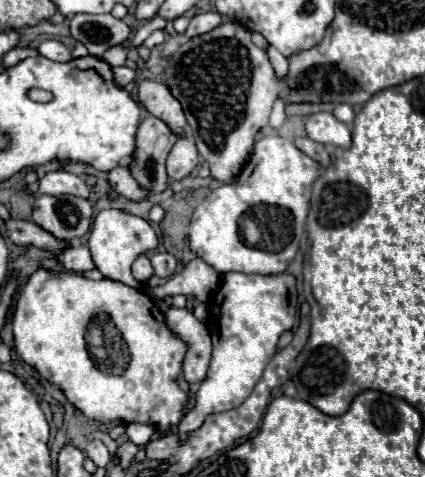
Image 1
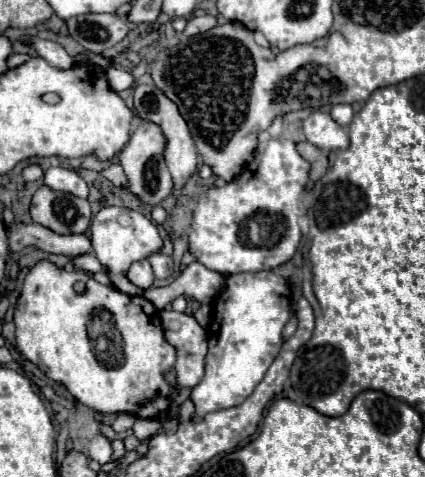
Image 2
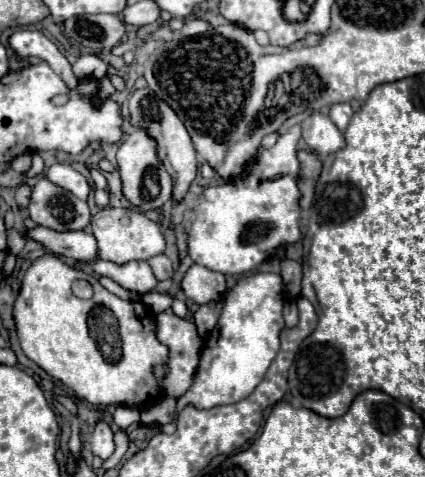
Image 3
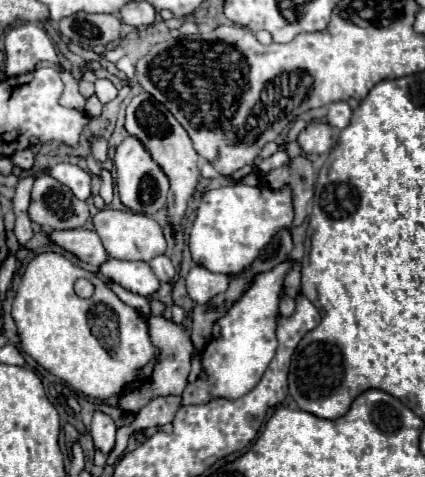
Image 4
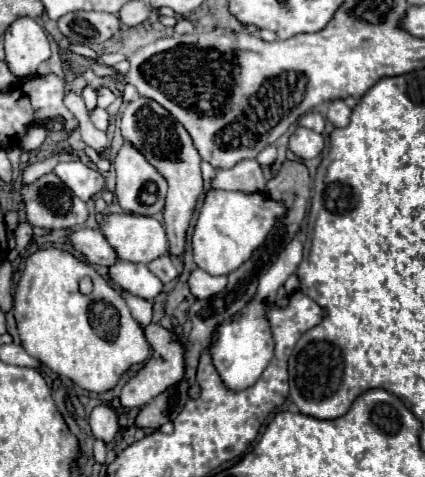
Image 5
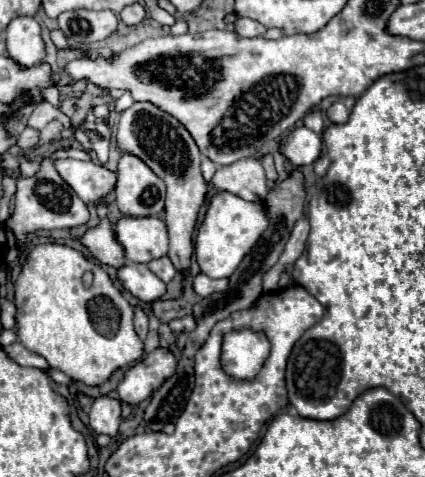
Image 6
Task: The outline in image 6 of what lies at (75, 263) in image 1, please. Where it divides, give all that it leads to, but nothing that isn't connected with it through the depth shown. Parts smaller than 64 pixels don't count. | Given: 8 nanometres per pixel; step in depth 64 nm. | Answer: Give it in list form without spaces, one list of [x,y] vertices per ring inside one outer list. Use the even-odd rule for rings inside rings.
[[[126,262],[122,268],[118,268],[118,280],[124,290],[146,304],[160,300],[166,292],[166,284],[156,274],[152,274],[146,264]]]

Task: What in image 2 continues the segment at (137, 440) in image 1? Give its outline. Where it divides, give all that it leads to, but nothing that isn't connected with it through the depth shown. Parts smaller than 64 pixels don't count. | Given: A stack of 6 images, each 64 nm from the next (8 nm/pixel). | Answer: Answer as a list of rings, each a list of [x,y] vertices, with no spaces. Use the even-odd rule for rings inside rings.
[[[138,418],[136,422],[134,422],[134,426],[132,426],[132,434],[140,440],[140,442],[146,442],[148,438],[152,438],[158,430],[160,430],[160,422],[158,420],[142,420],[142,418]]]

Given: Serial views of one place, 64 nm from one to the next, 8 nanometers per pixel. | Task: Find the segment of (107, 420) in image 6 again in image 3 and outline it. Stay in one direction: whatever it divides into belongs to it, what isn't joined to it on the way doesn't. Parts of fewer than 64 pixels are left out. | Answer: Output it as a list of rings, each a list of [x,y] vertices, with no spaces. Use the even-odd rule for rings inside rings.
[[[98,422],[96,428],[94,428],[94,434],[90,438],[90,450],[94,456],[102,458],[102,460],[108,460],[114,452],[114,442],[112,442],[112,430],[106,422]]]

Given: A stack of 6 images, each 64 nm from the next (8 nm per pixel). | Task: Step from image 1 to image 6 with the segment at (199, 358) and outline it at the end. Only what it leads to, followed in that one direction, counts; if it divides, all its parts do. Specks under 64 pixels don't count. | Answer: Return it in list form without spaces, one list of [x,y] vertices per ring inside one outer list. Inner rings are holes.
[[[156,348],[144,360],[140,360],[134,368],[130,368],[124,380],[118,386],[120,402],[124,404],[140,404],[150,394],[154,394],[164,380],[176,374],[178,358],[170,352],[170,348]]]

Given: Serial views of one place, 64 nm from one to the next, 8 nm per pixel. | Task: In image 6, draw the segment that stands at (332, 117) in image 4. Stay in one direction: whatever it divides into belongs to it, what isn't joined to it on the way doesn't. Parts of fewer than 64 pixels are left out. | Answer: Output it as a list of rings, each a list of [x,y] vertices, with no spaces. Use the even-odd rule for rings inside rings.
[[[338,100],[338,102],[334,102],[328,110],[326,110],[326,116],[328,116],[328,120],[330,122],[334,122],[334,124],[346,124],[348,122],[348,110],[346,110],[346,106]]]

